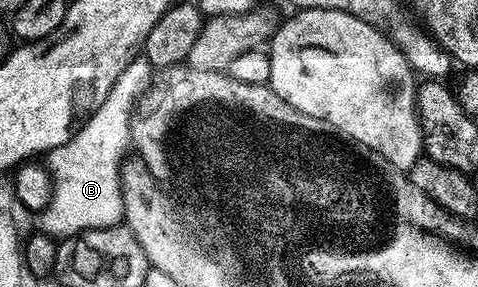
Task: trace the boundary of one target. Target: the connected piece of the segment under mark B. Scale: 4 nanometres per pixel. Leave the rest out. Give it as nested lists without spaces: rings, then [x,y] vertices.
[[[140,54],[131,60],[114,83],[105,102],[90,114],[71,140],[48,153],[47,168],[54,181],[53,197],[42,211],[40,229],[57,240],[79,235],[89,229],[114,228],[123,221],[124,202],[121,165],[130,151],[131,117],[138,100],[154,85],[155,69]]]

